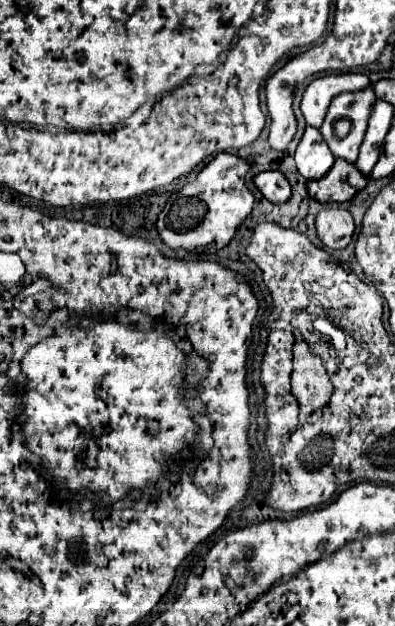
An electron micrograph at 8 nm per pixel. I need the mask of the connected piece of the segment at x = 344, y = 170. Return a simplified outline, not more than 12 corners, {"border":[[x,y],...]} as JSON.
{"border":[[335,159],[325,177],[307,181],[319,203],[343,203],[367,179],[355,165]]}

